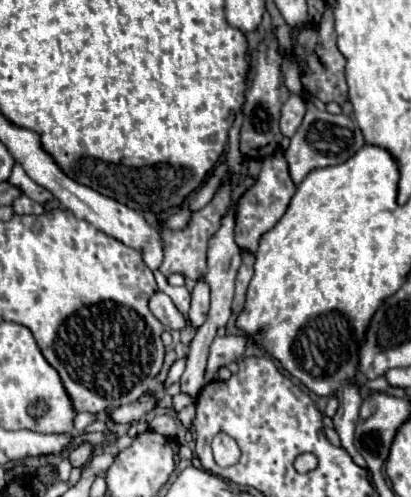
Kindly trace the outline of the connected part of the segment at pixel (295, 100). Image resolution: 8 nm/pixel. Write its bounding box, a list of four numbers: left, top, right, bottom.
[280,96,306,138]

